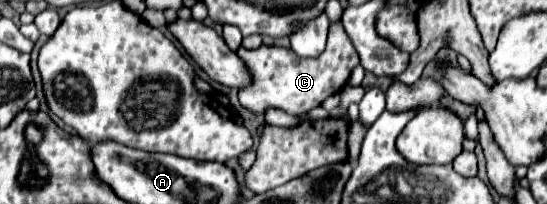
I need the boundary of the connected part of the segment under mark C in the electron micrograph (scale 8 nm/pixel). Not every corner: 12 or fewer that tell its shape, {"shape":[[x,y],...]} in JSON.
{"shape":[[342,22],[316,58],[290,48],[238,48],[254,86],[252,114],[304,116],[338,94],[360,64]]}

